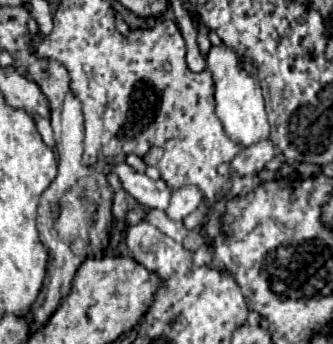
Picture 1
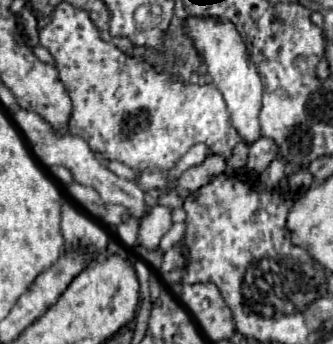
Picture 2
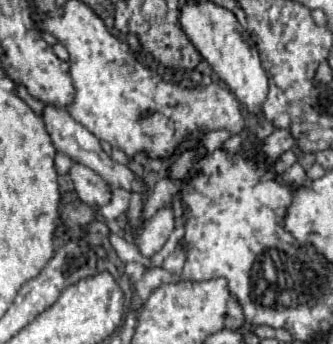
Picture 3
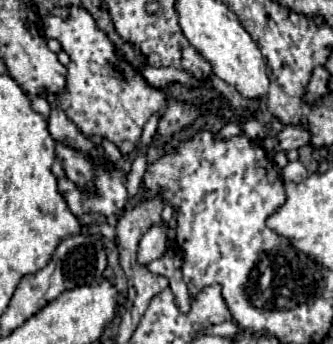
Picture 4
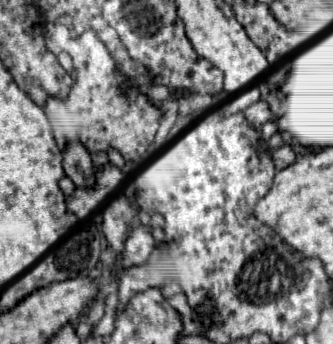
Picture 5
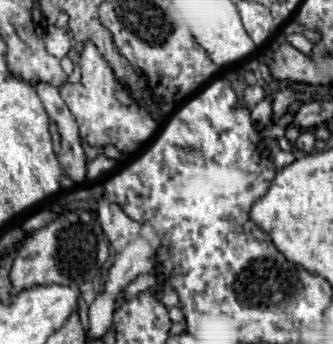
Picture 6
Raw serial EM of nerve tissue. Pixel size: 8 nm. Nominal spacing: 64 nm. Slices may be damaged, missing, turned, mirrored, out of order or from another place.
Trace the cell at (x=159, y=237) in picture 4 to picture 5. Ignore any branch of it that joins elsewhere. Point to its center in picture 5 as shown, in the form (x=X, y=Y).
(x=139, y=249)

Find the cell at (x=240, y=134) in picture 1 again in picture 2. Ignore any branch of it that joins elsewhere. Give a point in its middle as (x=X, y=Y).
(x=229, y=62)

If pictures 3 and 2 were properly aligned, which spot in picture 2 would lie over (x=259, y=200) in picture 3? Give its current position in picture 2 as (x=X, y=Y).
(x=249, y=209)

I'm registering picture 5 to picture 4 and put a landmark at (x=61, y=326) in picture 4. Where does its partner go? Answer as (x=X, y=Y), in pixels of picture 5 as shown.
(x=53, y=315)

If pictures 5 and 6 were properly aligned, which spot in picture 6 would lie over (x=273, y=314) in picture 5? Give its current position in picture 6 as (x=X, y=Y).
(x=277, y=320)

